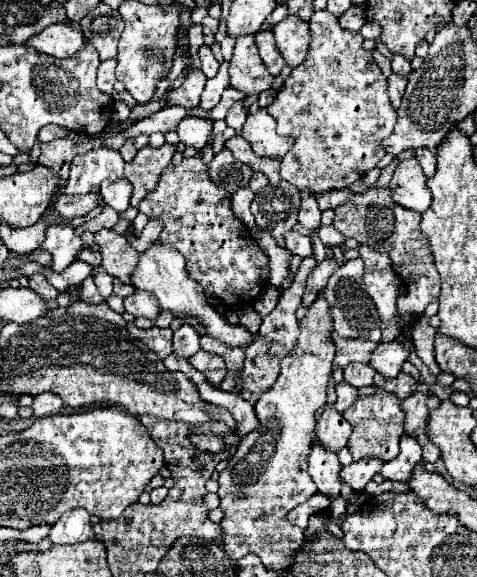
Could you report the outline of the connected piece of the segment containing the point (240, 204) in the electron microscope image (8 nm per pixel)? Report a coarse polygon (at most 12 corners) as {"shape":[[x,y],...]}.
{"shape":[[249,188],[233,194],[233,214],[245,224],[255,226],[249,210],[255,194]]}

